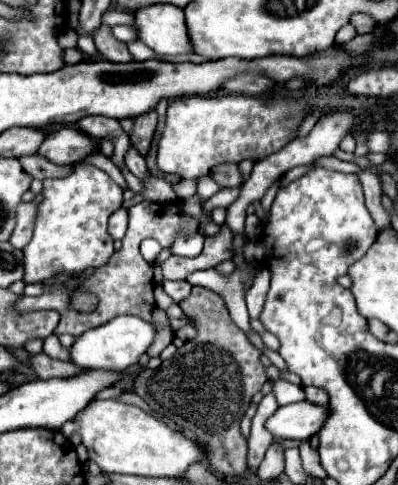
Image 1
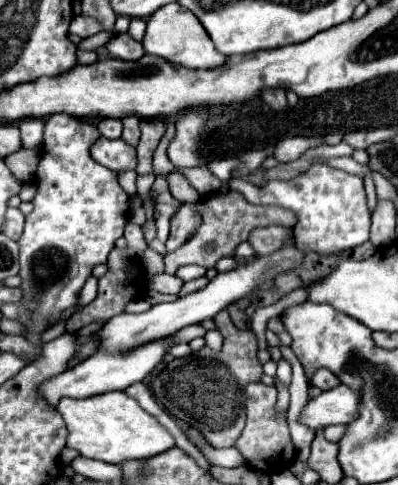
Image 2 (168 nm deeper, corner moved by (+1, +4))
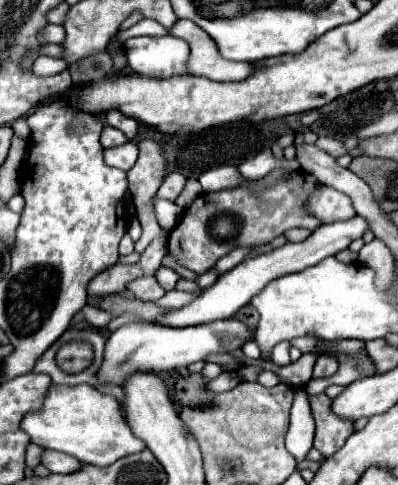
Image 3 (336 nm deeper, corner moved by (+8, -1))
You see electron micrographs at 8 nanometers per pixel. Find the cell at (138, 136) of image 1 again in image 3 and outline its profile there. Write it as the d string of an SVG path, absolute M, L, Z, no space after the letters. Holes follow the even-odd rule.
M150 137L138 143L140 155L136 165L128 171L130 193L138 209L138 221L142 225L142 237L136 241L136 251L142 253L156 237L162 235L162 227L152 215L152 197L166 177L166 159L162 145Z

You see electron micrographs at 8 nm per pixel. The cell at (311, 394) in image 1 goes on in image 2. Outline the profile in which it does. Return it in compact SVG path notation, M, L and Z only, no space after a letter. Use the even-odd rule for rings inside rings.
M319 368L319 370L315 370L311 384L317 386L317 388L321 388L321 390L329 390L329 388L339 386L341 382L339 382L339 378L337 378L335 374L331 374L331 370L327 370L327 368Z

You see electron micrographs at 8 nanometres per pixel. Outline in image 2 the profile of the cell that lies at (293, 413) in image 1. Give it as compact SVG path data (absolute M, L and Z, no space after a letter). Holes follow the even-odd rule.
M339 384L337 388L309 400L301 412L301 422L311 430L331 424L349 424L359 418L359 402L361 396L357 392L345 384Z

